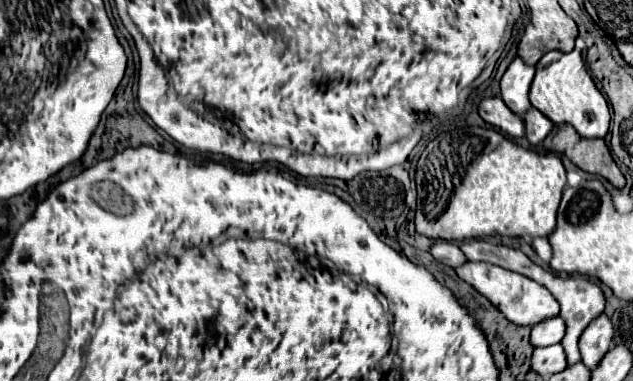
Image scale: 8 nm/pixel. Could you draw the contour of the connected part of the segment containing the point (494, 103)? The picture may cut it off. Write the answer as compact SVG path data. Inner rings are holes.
M489 97L479 103L479 115L485 123L499 127L509 137L523 137L523 121L499 97Z

